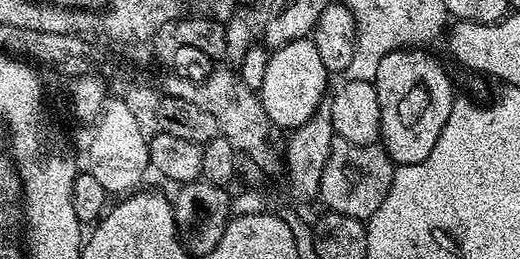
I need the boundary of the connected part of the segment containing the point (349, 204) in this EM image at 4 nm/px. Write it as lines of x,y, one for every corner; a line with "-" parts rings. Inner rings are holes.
335,139
331,143
327,162
324,163
318,197
326,204
325,208
329,212
348,215
352,219
366,223
380,207
380,203
384,203
394,178
395,168
394,162
381,147
367,148

